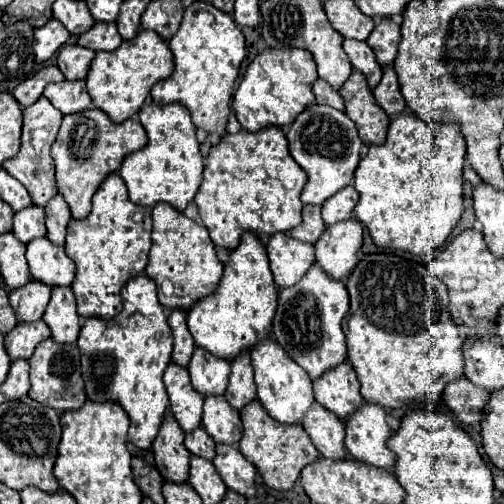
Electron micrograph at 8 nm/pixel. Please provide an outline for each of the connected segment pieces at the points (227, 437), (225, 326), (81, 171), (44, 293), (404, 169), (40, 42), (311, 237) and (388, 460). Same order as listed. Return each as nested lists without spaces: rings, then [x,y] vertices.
[[[206,396],[202,424],[214,442],[238,444],[242,438],[240,412],[228,404],[224,396]]]
[[[244,232],[240,244],[230,252],[230,260],[224,264],[224,274],[216,292],[204,300],[196,300],[196,304],[188,310],[188,328],[194,342],[220,358],[236,358],[242,350],[250,350],[256,342],[270,334],[276,298],[278,286],[270,272],[266,248],[254,232]]]
[[[100,108],[64,116],[58,138],[52,144],[52,160],[56,164],[58,192],[68,202],[72,218],[86,218],[90,214],[90,200],[102,180],[120,168],[126,154],[144,148],[144,144],[146,130],[138,120],[128,118],[126,122],[116,124]]]
[[[30,280],[28,284],[24,284],[24,288],[16,288],[10,292],[10,304],[16,312],[18,322],[40,320],[48,300],[50,300],[48,284],[40,284],[36,280]]]
[[[414,112],[394,116],[386,142],[368,148],[354,176],[354,188],[360,192],[354,212],[368,226],[372,240],[378,246],[408,250],[412,254],[428,254],[440,248],[464,210],[464,156],[466,144],[460,124],[432,126]]]
[[[56,18],[48,20],[48,24],[40,26],[40,30],[36,28],[36,32],[34,32],[34,54],[36,54],[36,60],[44,62],[44,60],[52,58],[58,52],[58,48],[66,44],[68,36],[70,36],[70,32]]]
[[[304,206],[302,210],[302,224],[292,228],[290,234],[296,238],[296,240],[302,240],[302,242],[316,242],[320,238],[320,234],[326,230],[324,226],[324,220],[320,216],[320,206]]]
[[[362,402],[346,420],[346,450],[356,460],[392,470],[394,456],[386,448],[386,438],[392,434],[392,428],[388,426],[386,416],[382,406]]]

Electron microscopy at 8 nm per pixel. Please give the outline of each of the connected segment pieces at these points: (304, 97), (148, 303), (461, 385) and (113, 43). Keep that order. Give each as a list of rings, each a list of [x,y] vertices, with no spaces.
[[[264,48],[248,64],[238,90],[234,92],[234,112],[244,130],[256,132],[264,126],[286,126],[314,100],[312,82],[318,78],[312,54],[304,48],[274,50]]]
[[[140,274],[122,288],[122,310],[116,318],[86,318],[78,346],[82,350],[80,366],[90,400],[114,400],[130,416],[128,440],[138,448],[150,448],[168,408],[164,388],[164,368],[172,356],[172,332],[166,310],[158,304],[158,288],[152,278]]]
[[[464,376],[460,380],[454,380],[454,382],[446,384],[446,388],[442,392],[444,404],[450,410],[454,410],[464,424],[480,422],[480,412],[486,404],[488,396],[490,396],[488,390],[472,384]]]
[[[96,22],[84,36],[78,38],[80,46],[92,48],[92,50],[116,50],[122,42],[122,36],[118,34],[116,22],[112,24],[100,24]]]

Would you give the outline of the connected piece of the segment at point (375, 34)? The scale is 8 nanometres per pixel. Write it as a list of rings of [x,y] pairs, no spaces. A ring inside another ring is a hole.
[[[394,18],[376,20],[376,26],[366,42],[374,50],[380,66],[392,64],[400,44],[400,24]]]

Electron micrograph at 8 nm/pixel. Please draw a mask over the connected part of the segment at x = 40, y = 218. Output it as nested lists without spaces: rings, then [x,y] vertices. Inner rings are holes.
[[[32,204],[32,208],[22,208],[20,212],[14,214],[14,226],[12,226],[14,236],[28,244],[36,236],[46,234],[46,224],[44,224],[44,208]]]

